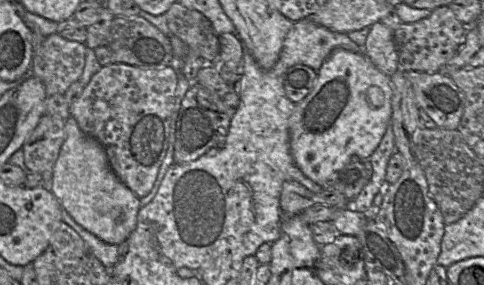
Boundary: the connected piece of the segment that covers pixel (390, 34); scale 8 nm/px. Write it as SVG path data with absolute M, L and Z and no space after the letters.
M376 22L369 27L363 52L387 76L391 77L399 70L394 31L381 22Z

